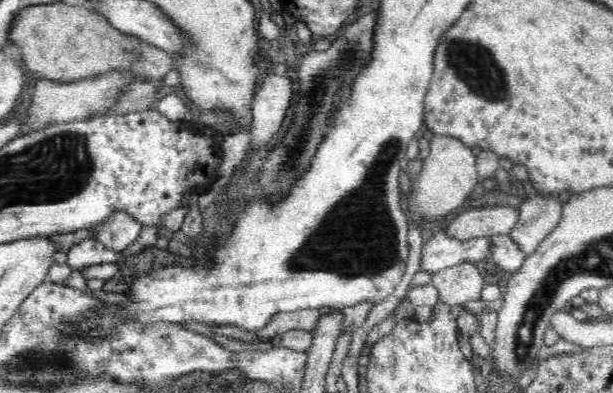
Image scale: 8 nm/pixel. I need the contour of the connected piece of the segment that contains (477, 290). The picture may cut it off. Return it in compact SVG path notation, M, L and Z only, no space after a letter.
M460 263L438 271L432 275L432 284L438 290L438 302L454 305L464 305L472 299L481 299L485 282L474 263Z

